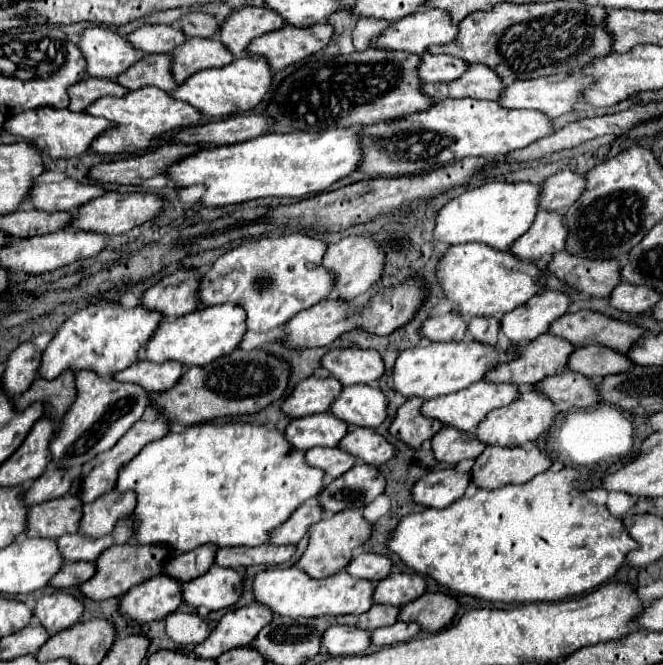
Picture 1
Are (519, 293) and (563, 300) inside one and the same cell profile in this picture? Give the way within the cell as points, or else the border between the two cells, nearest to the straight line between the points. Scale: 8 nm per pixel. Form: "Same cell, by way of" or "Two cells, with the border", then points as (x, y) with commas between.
Two cells, with the border (499, 317), (524, 305), (529, 299), (532, 299), (538, 292), (544, 289)

